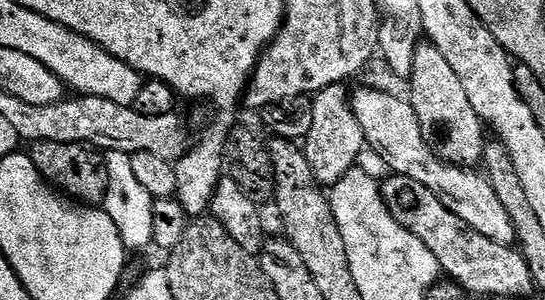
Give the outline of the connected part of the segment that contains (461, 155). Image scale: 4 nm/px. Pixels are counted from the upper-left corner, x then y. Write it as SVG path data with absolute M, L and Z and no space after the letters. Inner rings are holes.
M431 42L419 43L414 53L414 67L408 75L410 82L410 107L420 120L420 132L424 132L424 140L428 148L451 166L474 168L483 161L483 154L488 145L486 130L482 127L484 118L476 114L473 102L468 100L467 92L460 84L459 77L452 72L440 50Z

